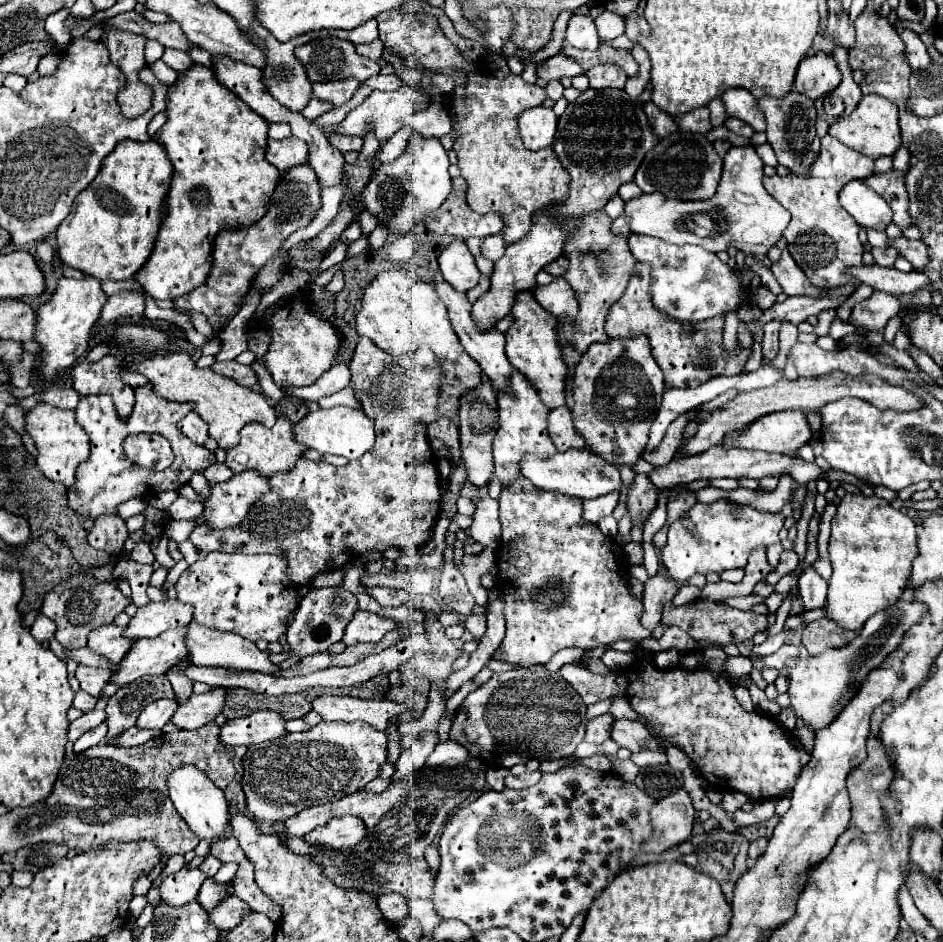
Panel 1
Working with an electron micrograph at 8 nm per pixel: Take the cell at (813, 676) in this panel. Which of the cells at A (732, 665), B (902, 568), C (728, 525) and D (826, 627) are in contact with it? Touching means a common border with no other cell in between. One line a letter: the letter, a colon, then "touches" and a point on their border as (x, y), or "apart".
A: apart
B: touches (877, 612)
C: apart
D: touches (821, 653)

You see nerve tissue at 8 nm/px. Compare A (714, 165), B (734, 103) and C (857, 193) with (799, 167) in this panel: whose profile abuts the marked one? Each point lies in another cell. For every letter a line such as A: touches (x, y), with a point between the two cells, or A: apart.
A: apart
B: touches (763, 114)
C: apart

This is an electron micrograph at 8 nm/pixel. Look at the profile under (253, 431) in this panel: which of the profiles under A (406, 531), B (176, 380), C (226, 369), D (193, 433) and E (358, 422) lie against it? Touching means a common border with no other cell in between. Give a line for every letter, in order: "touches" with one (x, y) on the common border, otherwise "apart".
A: touches (286, 471)
B: touches (248, 424)
C: apart
D: apart
E: touches (297, 440)

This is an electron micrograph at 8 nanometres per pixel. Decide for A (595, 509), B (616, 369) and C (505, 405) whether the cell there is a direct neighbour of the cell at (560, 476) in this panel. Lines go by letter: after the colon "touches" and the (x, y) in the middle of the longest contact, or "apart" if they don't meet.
A: touches (600, 496)
B: touches (599, 457)
C: touches (534, 455)

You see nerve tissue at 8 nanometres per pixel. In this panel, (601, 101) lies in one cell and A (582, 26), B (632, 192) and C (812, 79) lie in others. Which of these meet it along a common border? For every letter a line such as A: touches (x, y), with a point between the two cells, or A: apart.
A: apart
B: touches (622, 184)
C: apart

